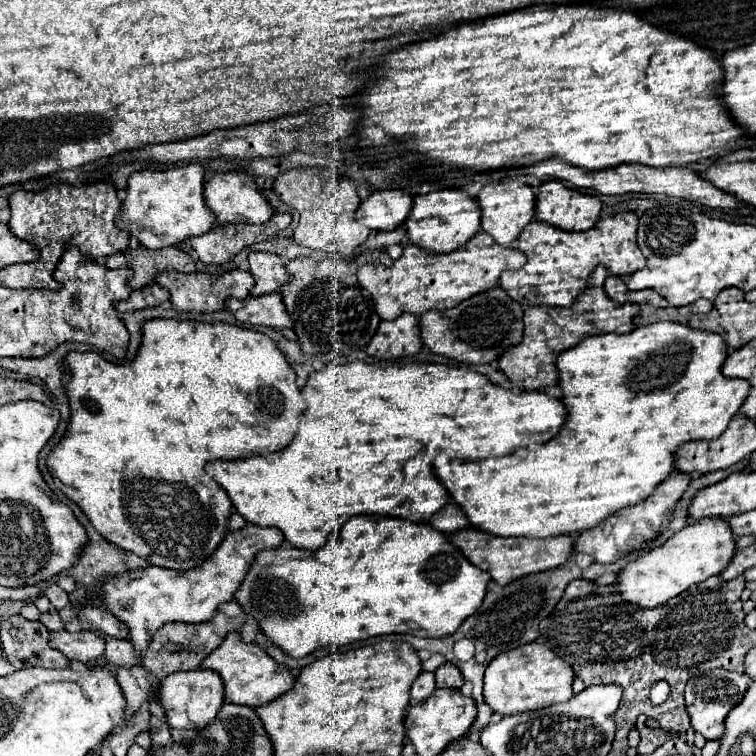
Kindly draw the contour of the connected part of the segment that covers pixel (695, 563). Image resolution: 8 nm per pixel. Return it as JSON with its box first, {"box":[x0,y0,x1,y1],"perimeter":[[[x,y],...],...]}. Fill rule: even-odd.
{"box":[616,518,736,608],"perimeter":[[[702,518],[698,522],[690,522],[678,534],[668,538],[662,546],[646,552],[644,556],[628,562],[616,578],[618,592],[624,602],[656,608],[666,604],[670,598],[688,590],[692,584],[704,582],[710,576],[720,574],[736,552],[734,536],[722,518]]]}

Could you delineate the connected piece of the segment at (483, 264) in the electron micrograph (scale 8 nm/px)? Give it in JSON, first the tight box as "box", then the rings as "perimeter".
{"box":[358,232,526,320],"perimeter":[[[478,232],[462,248],[450,254],[434,254],[414,244],[406,244],[402,256],[392,266],[366,264],[358,270],[358,280],[372,294],[378,316],[382,320],[394,320],[404,312],[420,316],[428,310],[454,308],[462,300],[494,288],[504,270],[520,270],[524,264],[526,256],[520,250],[504,248],[486,232]]]}

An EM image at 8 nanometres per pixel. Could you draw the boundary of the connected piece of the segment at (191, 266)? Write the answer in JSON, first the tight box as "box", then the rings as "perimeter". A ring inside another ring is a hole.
{"box":[128,246,196,290],"perimeter":[[[138,246],[136,250],[130,250],[128,256],[132,260],[132,270],[134,270],[128,284],[134,290],[144,288],[154,280],[158,272],[164,272],[164,270],[176,270],[186,274],[196,272],[194,260],[176,246],[162,248],[162,250],[148,250],[144,246]]]}

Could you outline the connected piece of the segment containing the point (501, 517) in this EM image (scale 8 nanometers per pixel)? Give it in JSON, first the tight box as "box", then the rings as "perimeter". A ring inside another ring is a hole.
{"box":[434,322,750,538],"perimeter":[[[656,322],[656,324],[650,324],[650,326],[640,326],[640,328],[634,328],[628,334],[622,334],[622,336],[620,334],[590,336],[584,342],[580,342],[574,350],[566,350],[564,354],[560,354],[558,360],[556,360],[558,386],[562,390],[562,402],[568,410],[568,418],[566,418],[560,434],[554,440],[540,444],[540,446],[532,446],[532,450],[522,448],[522,450],[516,450],[516,452],[512,452],[508,456],[500,456],[500,458],[486,458],[486,460],[478,460],[478,462],[462,462],[462,460],[440,462],[440,464],[434,464],[434,472],[442,480],[444,488],[450,492],[454,502],[462,508],[462,512],[466,514],[470,524],[474,528],[482,530],[482,532],[488,532],[488,534],[494,534],[494,536],[550,538],[550,536],[576,534],[580,530],[594,528],[612,512],[626,508],[626,506],[634,506],[634,504],[646,500],[654,492],[654,488],[670,476],[670,472],[674,468],[674,450],[680,444],[690,442],[690,440],[712,440],[712,438],[718,438],[726,430],[728,422],[740,410],[742,402],[746,400],[746,396],[750,392],[746,380],[726,378],[722,374],[722,362],[726,360],[726,356],[728,356],[726,344],[722,342],[722,338],[718,334],[692,330],[692,328],[676,324],[676,322]]]}

